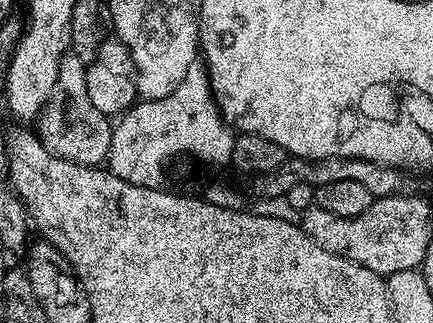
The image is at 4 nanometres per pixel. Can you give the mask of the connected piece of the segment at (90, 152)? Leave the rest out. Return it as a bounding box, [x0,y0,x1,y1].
[39,54,114,168]

